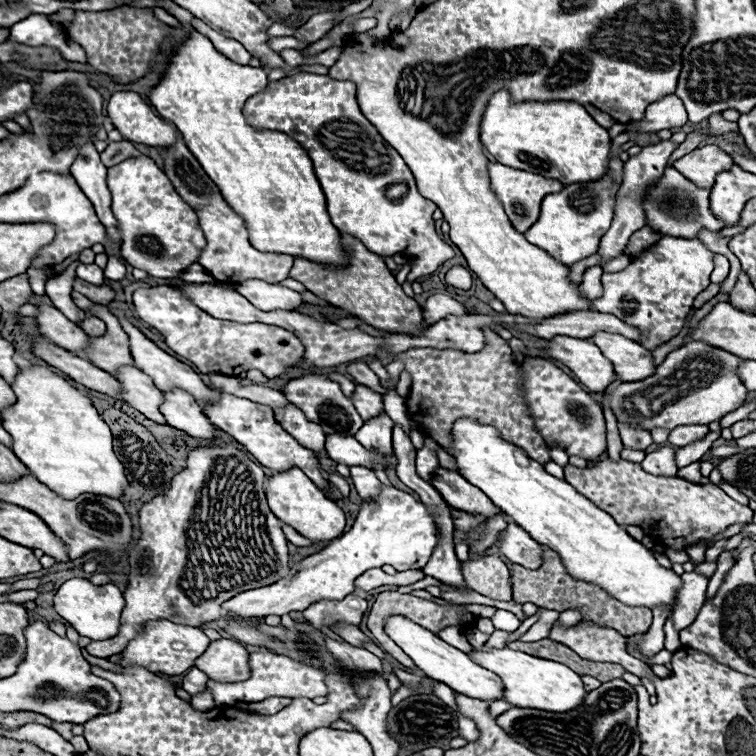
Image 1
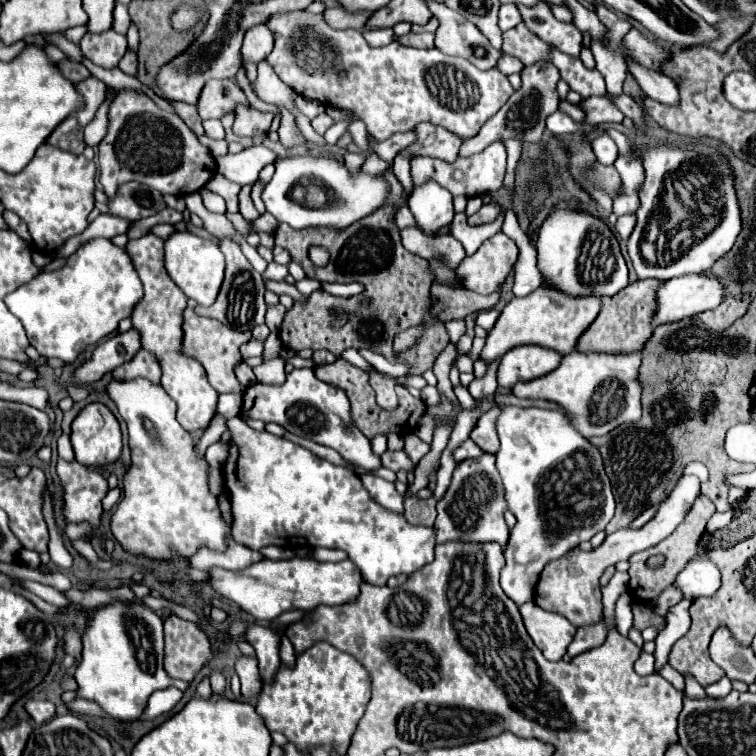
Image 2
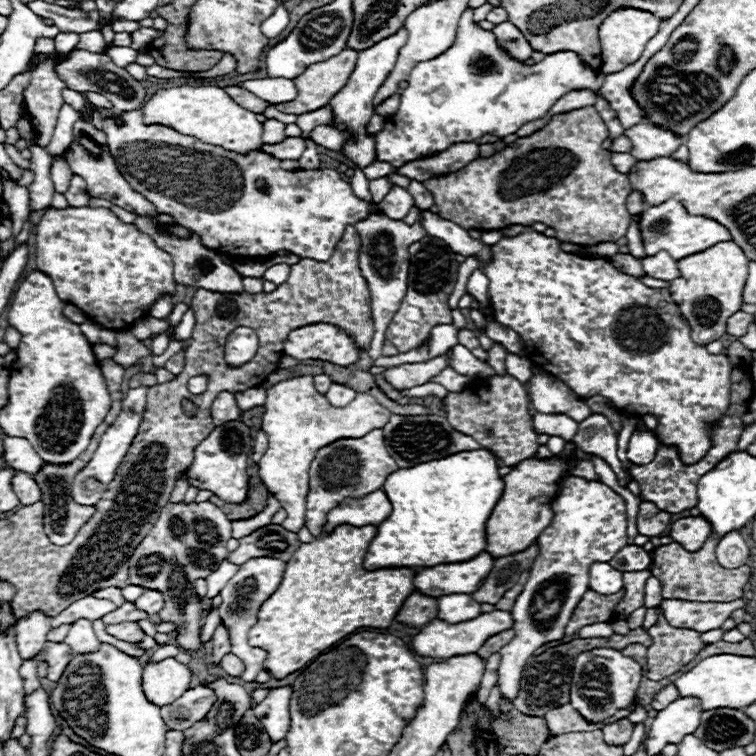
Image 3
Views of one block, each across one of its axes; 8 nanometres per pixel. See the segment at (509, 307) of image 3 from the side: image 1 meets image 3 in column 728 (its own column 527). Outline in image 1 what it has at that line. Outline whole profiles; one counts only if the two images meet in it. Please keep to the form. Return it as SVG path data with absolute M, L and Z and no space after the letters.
M528 358L522 362L524 372L524 392L526 404L536 420L538 432L544 440L556 442L568 450L568 456L584 456L586 460L596 460L606 450L606 424L600 404L596 404L588 392L580 388L576 380L564 374L546 358Z

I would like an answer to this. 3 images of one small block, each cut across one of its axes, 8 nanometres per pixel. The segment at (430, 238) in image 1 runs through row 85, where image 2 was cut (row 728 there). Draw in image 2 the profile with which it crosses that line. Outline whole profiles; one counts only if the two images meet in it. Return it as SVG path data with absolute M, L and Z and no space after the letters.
M320 642L296 656L294 670L280 666L274 684L264 684L256 712L270 730L282 732L304 752L308 746L334 746L344 754L368 700L370 678L364 666L354 656Z

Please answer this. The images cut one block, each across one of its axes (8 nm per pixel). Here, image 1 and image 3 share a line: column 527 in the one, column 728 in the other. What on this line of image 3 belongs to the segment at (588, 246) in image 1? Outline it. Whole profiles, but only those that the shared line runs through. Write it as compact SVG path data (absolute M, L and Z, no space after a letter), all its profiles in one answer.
M666 200L660 206L650 206L638 214L638 228L644 244L646 256L654 256L661 250L664 250L672 256L674 260L680 260L697 252L706 250L718 242L730 240L730 232L718 224L716 220L704 218L704 216L690 216L680 202L676 200Z

